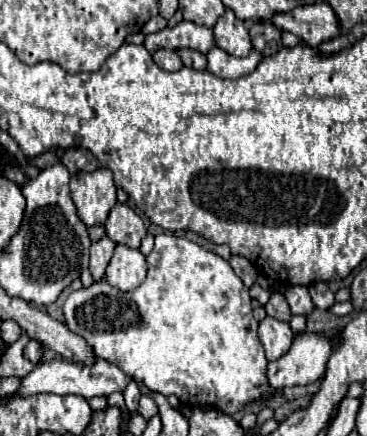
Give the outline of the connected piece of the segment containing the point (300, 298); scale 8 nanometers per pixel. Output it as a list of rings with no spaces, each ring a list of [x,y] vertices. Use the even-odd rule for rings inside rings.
[[[295,285],[295,287],[289,287],[287,291],[285,291],[285,297],[287,297],[287,301],[289,301],[289,305],[291,305],[291,311],[297,315],[309,315],[311,311],[313,311],[313,301],[311,301],[311,297],[309,297],[309,291],[307,291],[307,287],[301,287],[301,285]]]

